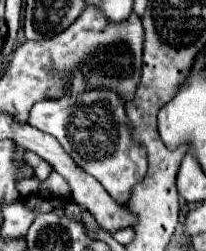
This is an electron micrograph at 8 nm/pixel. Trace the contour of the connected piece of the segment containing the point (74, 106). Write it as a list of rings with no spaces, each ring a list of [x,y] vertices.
[[[81,93],[79,97],[67,95],[35,103],[29,113],[29,125],[57,137],[73,161],[93,175],[119,205],[127,201],[127,193],[131,193],[131,187],[141,181],[147,171],[145,149],[131,139],[131,125],[123,105],[123,99],[115,93]]]

